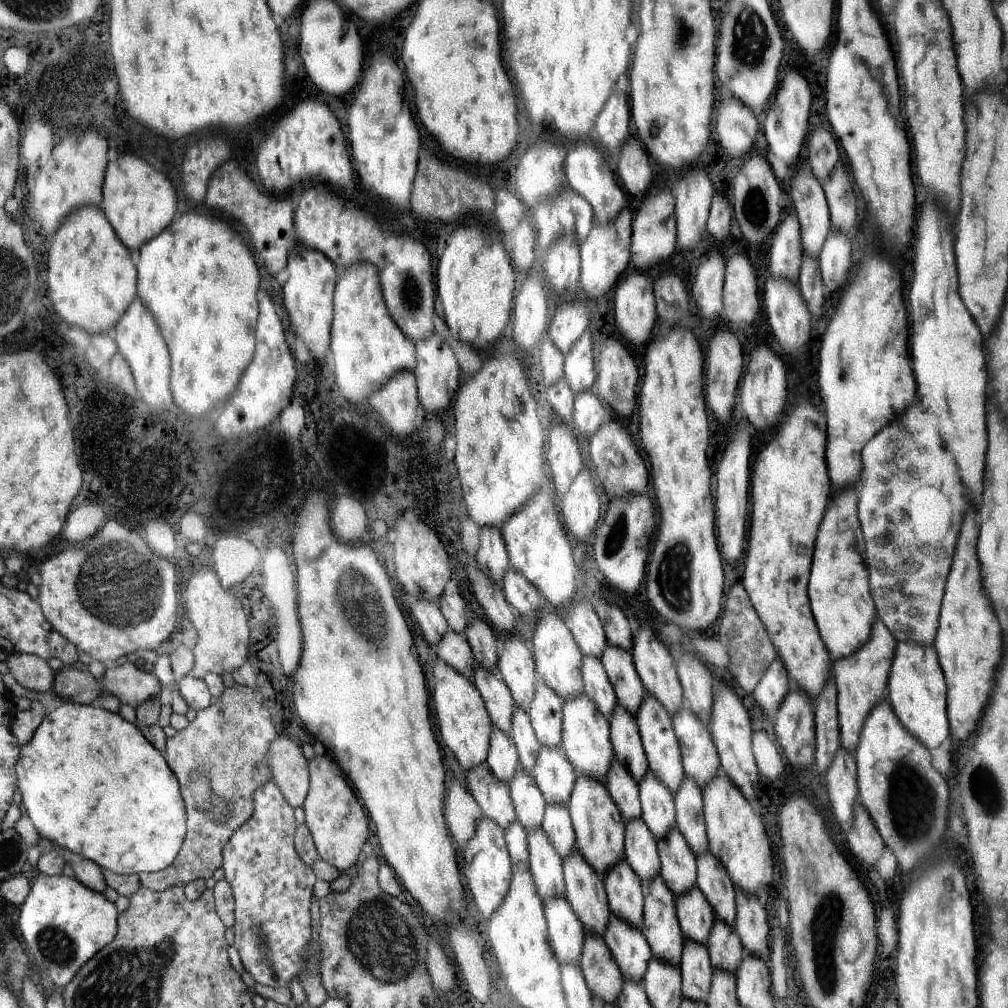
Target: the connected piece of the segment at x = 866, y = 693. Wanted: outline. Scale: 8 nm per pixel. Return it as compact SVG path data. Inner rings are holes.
M880 618L874 620L870 638L850 656L832 662L834 682L838 688L838 724L840 746L852 756L858 746L862 727L870 710L887 698L887 682L895 655L897 640Z

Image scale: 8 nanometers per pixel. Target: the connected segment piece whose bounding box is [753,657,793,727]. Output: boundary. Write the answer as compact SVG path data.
M777 657L768 671L761 677L760 683L756 686L754 698L762 712L768 716L771 721L770 727L774 724L774 719L789 690L793 688L783 661Z

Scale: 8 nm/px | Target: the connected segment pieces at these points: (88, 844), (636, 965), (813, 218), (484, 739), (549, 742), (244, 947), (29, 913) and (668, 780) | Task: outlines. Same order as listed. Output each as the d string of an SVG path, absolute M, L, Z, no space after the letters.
M64 701L45 714L32 740L22 746L22 762L18 762L18 790L41 838L120 875L156 873L174 863L187 834L184 800L163 754L140 732L136 724L98 704Z
M612 913L602 940L611 951L623 977L642 983L653 955L641 930Z
M802 170L792 180L792 200L801 228L803 252L819 262L822 247L832 230L827 198L819 180Z
M435 656L432 666L432 687L430 695L434 700L434 709L440 725L440 738L460 763L460 767L470 771L487 761L489 741L493 725L486 711L479 691L462 674L447 666Z
M538 674L535 677L535 696L527 714L541 747L554 749L562 745L563 704Z
M267 781L254 792L253 814L240 826L223 849L224 878L232 888L235 900L234 947L242 964L256 983L270 988L286 987L302 972L308 942L312 939L310 906L317 881L312 867L306 866L294 849L296 820L292 806L273 781Z
M40 874L34 880L28 897L20 908L18 928L20 928L24 942L28 945L36 971L42 976L50 978L56 987L63 989L88 960L103 950L106 944L110 944L114 938L117 938L118 912L116 912L116 906L112 902L108 902L102 893L91 890L77 879L74 880L65 875L44 876L44 874Z
M645 690L642 705L634 718L637 721L649 770L657 777L657 780L660 780L670 790L673 796L676 795L685 780L685 773L681 764L680 746L673 730L671 717L662 707L662 704Z

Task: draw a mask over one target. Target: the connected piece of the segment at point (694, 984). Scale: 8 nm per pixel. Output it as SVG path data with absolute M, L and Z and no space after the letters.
M684 938L684 949L679 965L681 975L681 994L685 1000L706 1003L713 967L707 948Z

